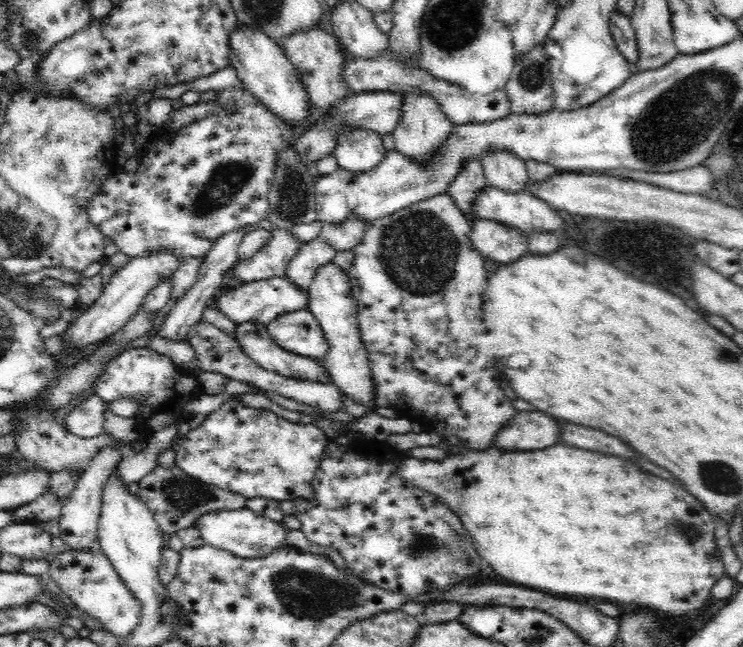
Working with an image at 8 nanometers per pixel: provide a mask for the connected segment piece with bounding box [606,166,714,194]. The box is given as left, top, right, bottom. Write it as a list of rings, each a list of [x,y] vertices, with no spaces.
[[[692,166],[688,170],[680,170],[680,172],[668,172],[668,174],[660,174],[660,172],[634,172],[634,170],[608,170],[606,174],[610,176],[620,176],[620,178],[632,178],[638,182],[648,182],[648,184],[656,184],[662,188],[670,188],[676,192],[684,192],[684,194],[708,194],[714,190],[714,178],[712,172],[706,170],[704,166]]]

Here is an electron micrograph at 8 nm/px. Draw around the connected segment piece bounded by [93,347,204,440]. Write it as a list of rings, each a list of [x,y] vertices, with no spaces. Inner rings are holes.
[[[130,347],[111,360],[95,382],[93,394],[105,403],[113,400],[132,398],[138,403],[134,412],[134,425],[138,429],[138,438],[148,440],[163,428],[174,425],[178,427],[191,416],[186,412],[187,404],[204,394],[196,376],[180,370],[170,357],[154,351],[150,347]]]

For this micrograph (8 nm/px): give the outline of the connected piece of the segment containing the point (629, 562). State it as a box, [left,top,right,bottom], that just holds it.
[400,444,727,616]

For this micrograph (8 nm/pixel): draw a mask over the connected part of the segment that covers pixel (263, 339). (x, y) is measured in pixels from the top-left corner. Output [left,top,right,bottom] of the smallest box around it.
[234,322,328,383]

